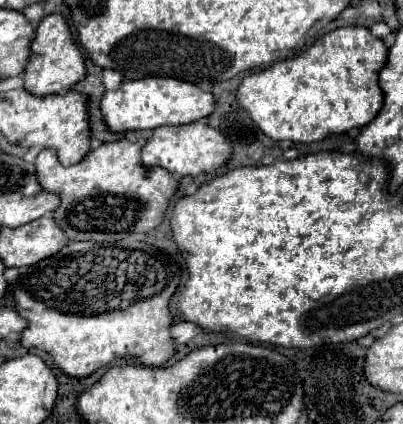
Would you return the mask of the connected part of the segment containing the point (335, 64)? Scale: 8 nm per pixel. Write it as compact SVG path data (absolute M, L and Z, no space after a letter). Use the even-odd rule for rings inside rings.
M338 27L318 37L304 53L248 75L238 89L238 101L256 125L276 141L322 141L328 135L364 127L378 115L384 103L378 73L386 59L386 43L374 37L368 27Z

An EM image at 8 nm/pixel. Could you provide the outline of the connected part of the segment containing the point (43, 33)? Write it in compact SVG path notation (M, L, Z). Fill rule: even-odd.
M60 13L54 15L46 15L36 29L36 37L32 41L32 57L30 63L24 71L26 79L24 79L24 87L30 93L36 95L50 95L50 93L60 93L70 89L72 85L76 85L80 79L84 79L86 75L86 59L80 51L80 47L76 45L72 31L66 23L66 19Z

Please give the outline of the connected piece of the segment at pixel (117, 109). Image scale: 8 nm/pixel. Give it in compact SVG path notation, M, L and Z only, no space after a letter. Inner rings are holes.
M146 77L138 81L124 81L120 89L106 91L100 107L110 131L142 131L162 125L188 125L208 117L214 111L214 95L194 83L174 77Z

